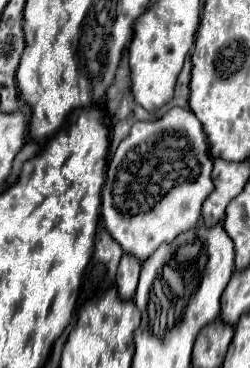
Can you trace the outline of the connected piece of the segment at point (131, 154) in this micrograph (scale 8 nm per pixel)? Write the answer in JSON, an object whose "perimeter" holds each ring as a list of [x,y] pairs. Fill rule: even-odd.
{"perimeter":[[[171,108],[163,118],[159,120],[151,120],[151,122],[137,122],[129,136],[117,146],[113,158],[109,160],[109,166],[107,166],[107,180],[105,180],[105,186],[103,186],[103,192],[101,192],[101,214],[103,214],[103,220],[105,220],[105,228],[107,232],[123,246],[123,250],[127,254],[133,254],[135,258],[139,258],[141,262],[145,262],[161,244],[169,244],[173,242],[181,232],[187,232],[191,228],[195,228],[195,224],[199,222],[201,218],[201,206],[205,202],[205,198],[211,194],[213,190],[213,180],[211,180],[211,168],[213,168],[213,162],[211,162],[211,156],[209,156],[209,146],[207,146],[207,138],[205,138],[205,132],[201,128],[201,122],[195,118],[195,114],[189,110],[189,108]]]}

